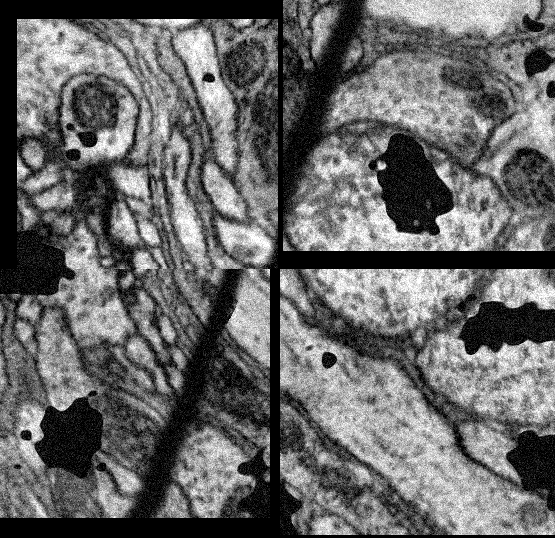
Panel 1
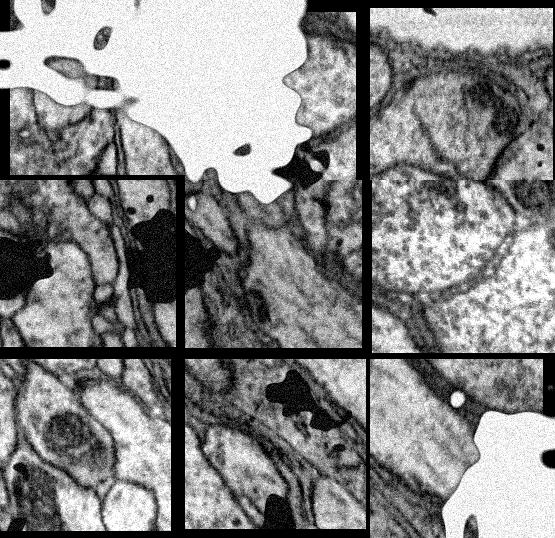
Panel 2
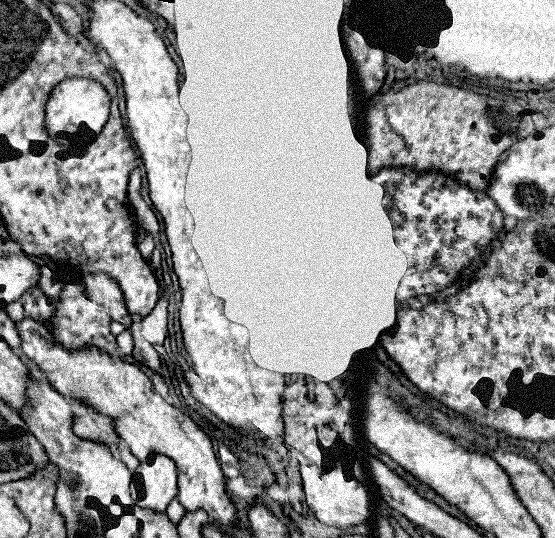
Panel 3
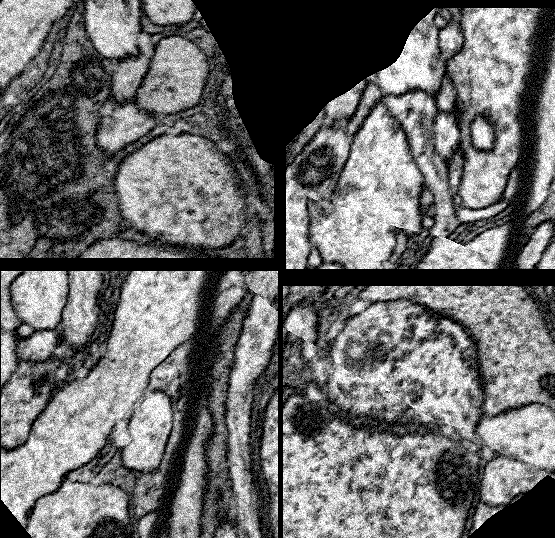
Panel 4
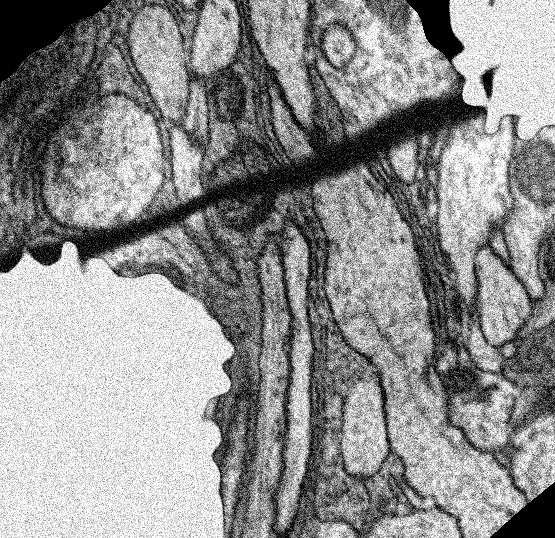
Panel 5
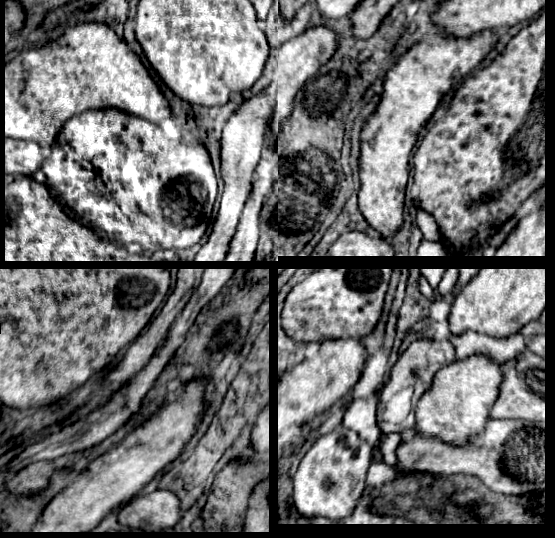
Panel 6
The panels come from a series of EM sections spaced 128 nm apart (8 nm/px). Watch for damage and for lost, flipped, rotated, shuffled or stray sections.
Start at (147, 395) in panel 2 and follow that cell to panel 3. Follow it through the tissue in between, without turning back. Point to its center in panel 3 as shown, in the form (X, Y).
(144, 353)

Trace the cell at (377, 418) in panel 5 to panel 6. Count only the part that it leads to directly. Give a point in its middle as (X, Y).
(311, 387)

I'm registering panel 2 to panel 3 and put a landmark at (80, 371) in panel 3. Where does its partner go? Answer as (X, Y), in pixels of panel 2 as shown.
(50, 375)

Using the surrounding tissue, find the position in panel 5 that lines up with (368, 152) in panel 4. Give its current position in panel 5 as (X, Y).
(495, 147)

